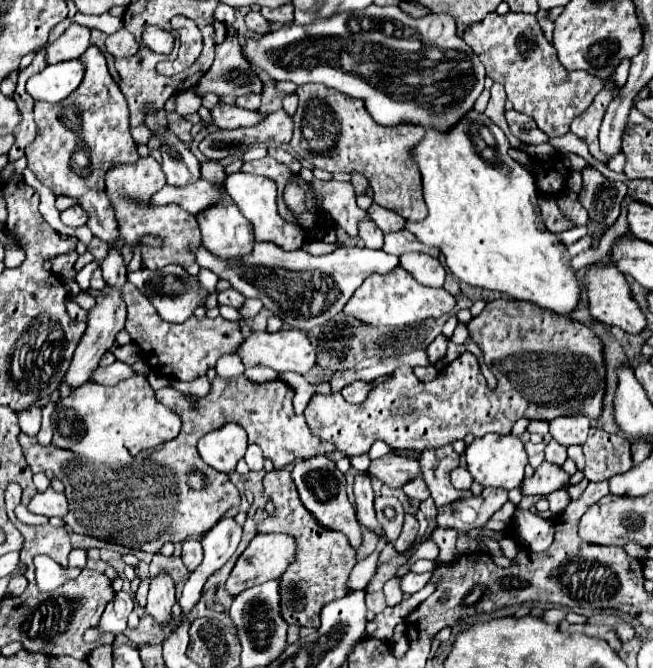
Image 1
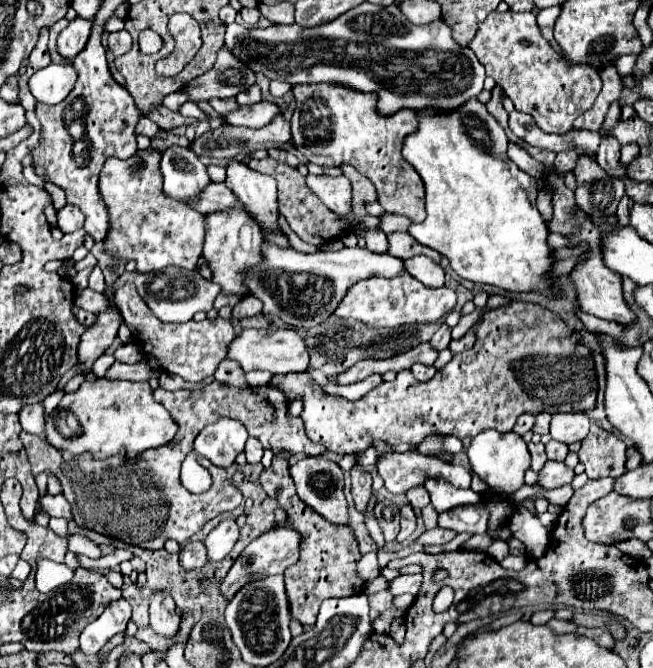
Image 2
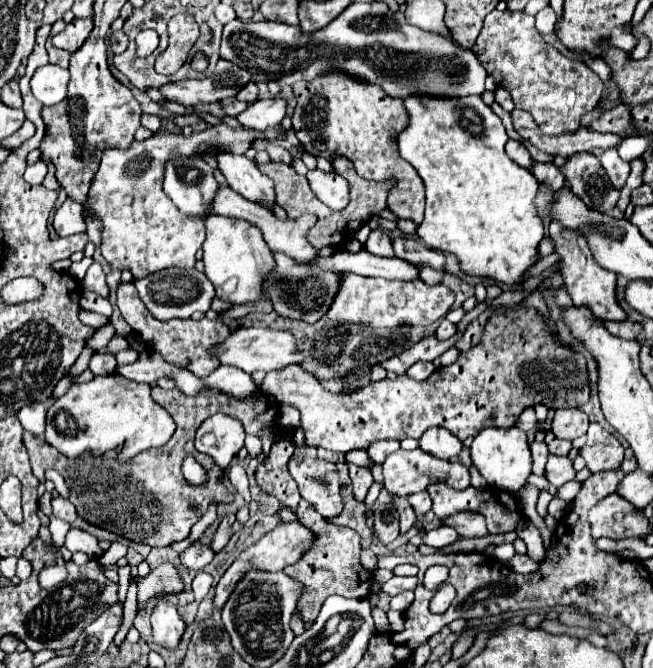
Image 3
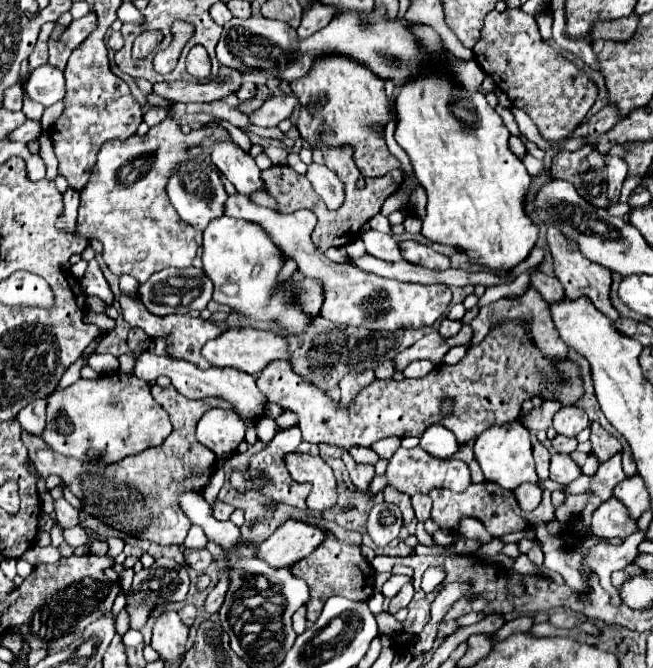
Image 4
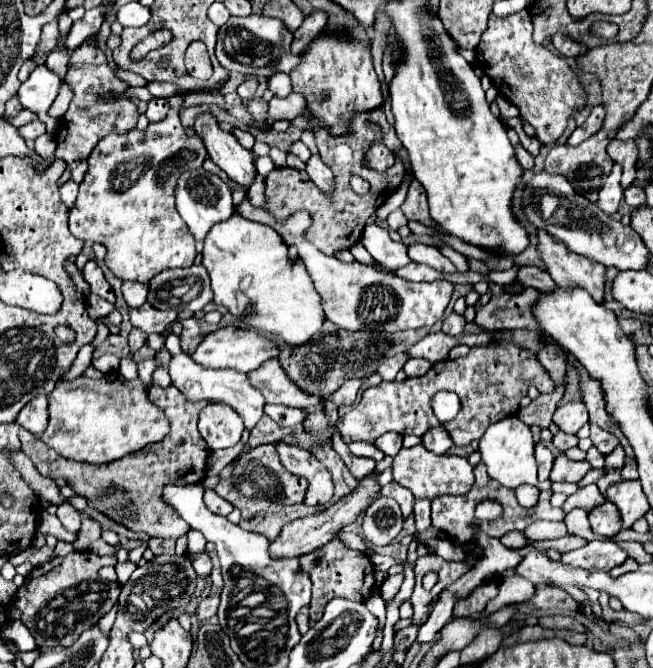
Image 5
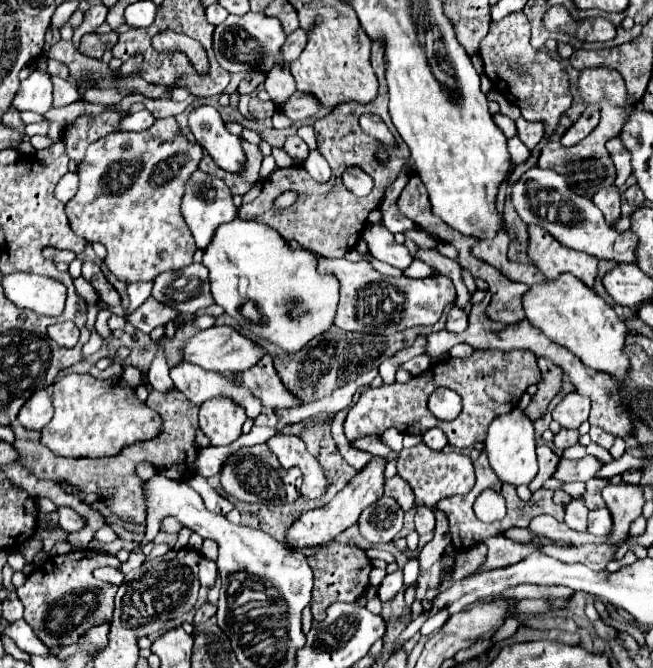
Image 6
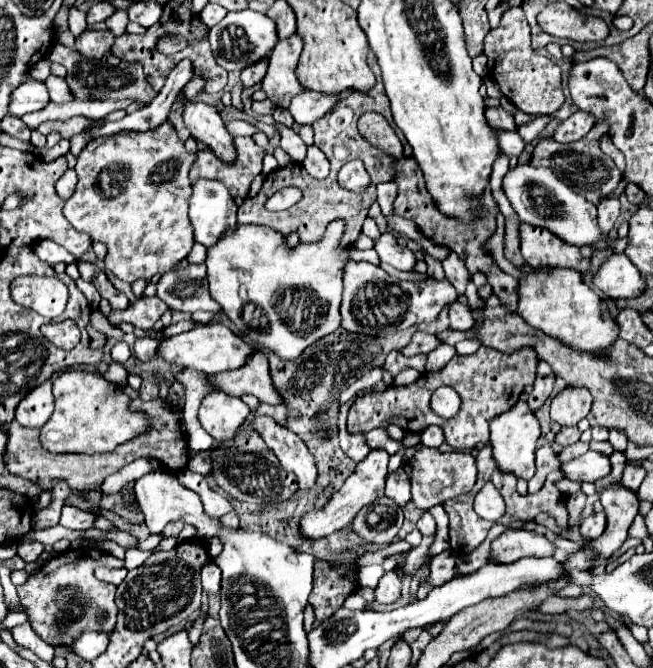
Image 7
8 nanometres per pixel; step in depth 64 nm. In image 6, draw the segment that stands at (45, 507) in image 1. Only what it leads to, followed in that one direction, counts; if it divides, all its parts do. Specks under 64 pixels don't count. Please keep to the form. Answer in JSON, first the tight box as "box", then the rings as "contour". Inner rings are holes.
{"box":[58,508,84,532],"contour":[[[58,508],[58,512],[60,512],[60,526],[64,528],[64,530],[68,530],[68,532],[78,532],[78,530],[82,530],[84,528],[84,518],[78,514],[78,512],[74,512],[72,508]]]}

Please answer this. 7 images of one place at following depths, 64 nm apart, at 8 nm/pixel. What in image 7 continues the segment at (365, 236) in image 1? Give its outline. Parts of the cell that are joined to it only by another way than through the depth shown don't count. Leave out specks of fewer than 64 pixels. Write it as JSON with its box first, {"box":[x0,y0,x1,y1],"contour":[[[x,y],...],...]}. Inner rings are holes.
{"box":[374,232,416,270],"contour":[[[384,232],[378,240],[374,240],[374,250],[378,252],[382,262],[398,270],[414,270],[416,256],[408,248],[402,248],[390,232]]]}

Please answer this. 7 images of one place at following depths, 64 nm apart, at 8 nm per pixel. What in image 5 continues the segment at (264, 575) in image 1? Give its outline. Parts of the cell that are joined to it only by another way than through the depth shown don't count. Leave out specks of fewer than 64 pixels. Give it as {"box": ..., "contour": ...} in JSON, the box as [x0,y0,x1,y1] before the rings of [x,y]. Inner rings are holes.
{"box":[196,472,380,620],"contour":[[[372,472],[370,476],[366,476],[366,480],[358,480],[356,490],[352,490],[350,494],[342,496],[338,502],[334,502],[332,506],[328,506],[322,512],[314,512],[306,518],[294,520],[290,524],[286,524],[280,532],[280,536],[270,544],[270,554],[272,556],[284,556],[284,558],[292,558],[292,556],[302,556],[308,554],[324,544],[328,544],[332,538],[336,538],[340,534],[340,530],[346,524],[356,522],[358,514],[364,512],[364,508],[368,508],[368,504],[372,504],[376,498],[380,496],[380,484],[378,484],[378,472]],[[214,594],[214,596],[208,596],[206,600],[202,600],[200,608],[196,610],[196,616],[198,616],[200,620],[214,616],[214,614],[216,614],[216,608],[218,608],[218,600],[220,600],[220,596],[218,596],[218,594]]]}

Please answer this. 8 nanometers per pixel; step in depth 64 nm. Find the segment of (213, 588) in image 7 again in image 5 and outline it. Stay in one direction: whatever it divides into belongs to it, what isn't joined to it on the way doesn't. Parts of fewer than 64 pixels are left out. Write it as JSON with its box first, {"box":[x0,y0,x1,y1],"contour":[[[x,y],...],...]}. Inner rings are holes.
{"box":[188,552,212,578],"contour":[[[202,552],[202,554],[188,554],[194,562],[194,570],[196,570],[196,574],[198,576],[202,576],[202,578],[208,578],[210,576],[210,572],[212,572],[212,560],[210,560],[210,556],[206,554],[206,552]]]}

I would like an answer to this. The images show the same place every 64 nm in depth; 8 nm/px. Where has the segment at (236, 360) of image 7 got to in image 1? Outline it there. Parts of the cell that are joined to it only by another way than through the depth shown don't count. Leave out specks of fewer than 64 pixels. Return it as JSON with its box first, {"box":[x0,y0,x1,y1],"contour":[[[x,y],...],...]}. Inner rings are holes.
{"box":[236,330,316,374],"contour":[[[278,330],[278,332],[252,332],[250,336],[244,338],[240,348],[236,348],[238,356],[242,356],[242,362],[246,368],[252,366],[268,366],[276,370],[278,374],[284,372],[296,372],[296,374],[306,374],[314,364],[316,364],[316,352],[314,346],[310,344],[308,336],[300,330]]]}

